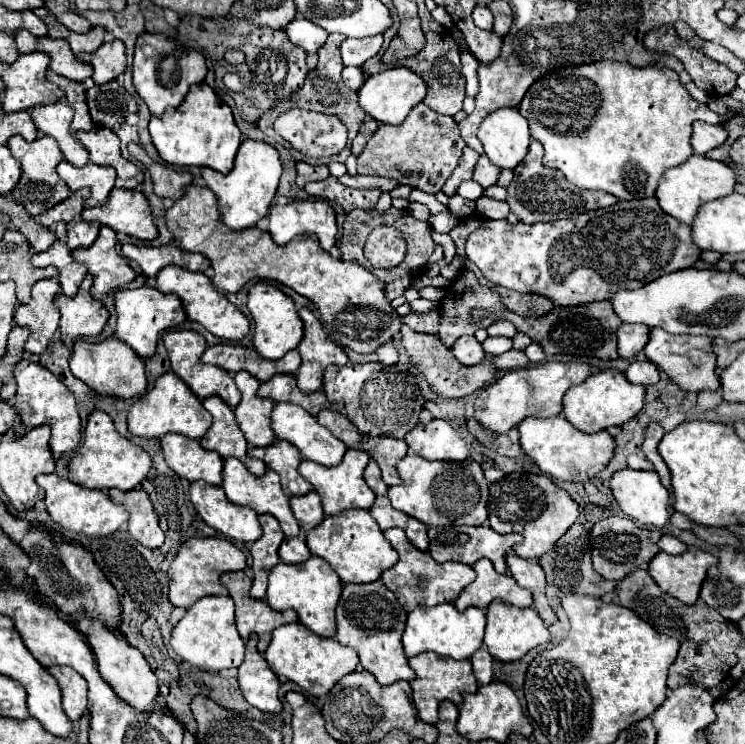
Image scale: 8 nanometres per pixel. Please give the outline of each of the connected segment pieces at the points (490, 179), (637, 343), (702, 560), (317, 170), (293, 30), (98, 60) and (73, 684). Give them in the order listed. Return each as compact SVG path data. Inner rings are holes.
M479 156L479 162L475 166L475 174L473 174L473 180L481 186L481 188L489 188L497 182L497 176L499 176L499 168L495 168L487 156Z
M621 324L617 330L619 340L619 356L621 358L633 358L637 356L643 346L647 344L647 332L649 328L645 324Z
M689 548L677 556L659 552L649 564L649 574L663 592L685 604L695 604L707 570L715 564L719 564L719 558L697 548Z
M297 162L297 186L303 188L307 182L325 180L329 176L327 166L311 166L305 162Z
M299 16L287 24L285 32L287 32L289 40L291 40L295 46L305 48L307 52L317 52L317 48L323 46L325 40L327 40L327 36L329 36L323 28L311 24L309 20L303 20L303 18L299 18Z
M109 40L101 48L97 48L91 54L77 54L81 62L89 62L93 66L93 82L103 84L125 70L125 48L121 40Z
M49 668L49 674L59 682L63 710L71 722L77 722L87 708L87 682L73 668Z

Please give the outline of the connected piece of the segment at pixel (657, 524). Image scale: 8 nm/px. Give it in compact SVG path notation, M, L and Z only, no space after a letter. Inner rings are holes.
M619 470L613 474L611 482L609 482L615 500L619 502L619 508L637 524L641 526L653 526L659 530L665 530L669 524L669 492L667 488L659 482L659 474L653 470Z

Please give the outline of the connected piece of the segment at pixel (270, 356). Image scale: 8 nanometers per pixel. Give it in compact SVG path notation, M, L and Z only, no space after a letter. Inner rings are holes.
M257 282L249 290L247 308L251 312L251 318L255 322L253 330L253 346L255 350L267 358L267 360L279 360L285 356L285 352L295 350L299 342L303 340L303 322L299 320L297 308L289 296L285 296L279 288L275 288L269 282Z

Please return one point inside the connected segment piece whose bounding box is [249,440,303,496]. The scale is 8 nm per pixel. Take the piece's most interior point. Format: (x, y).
(284, 458)

